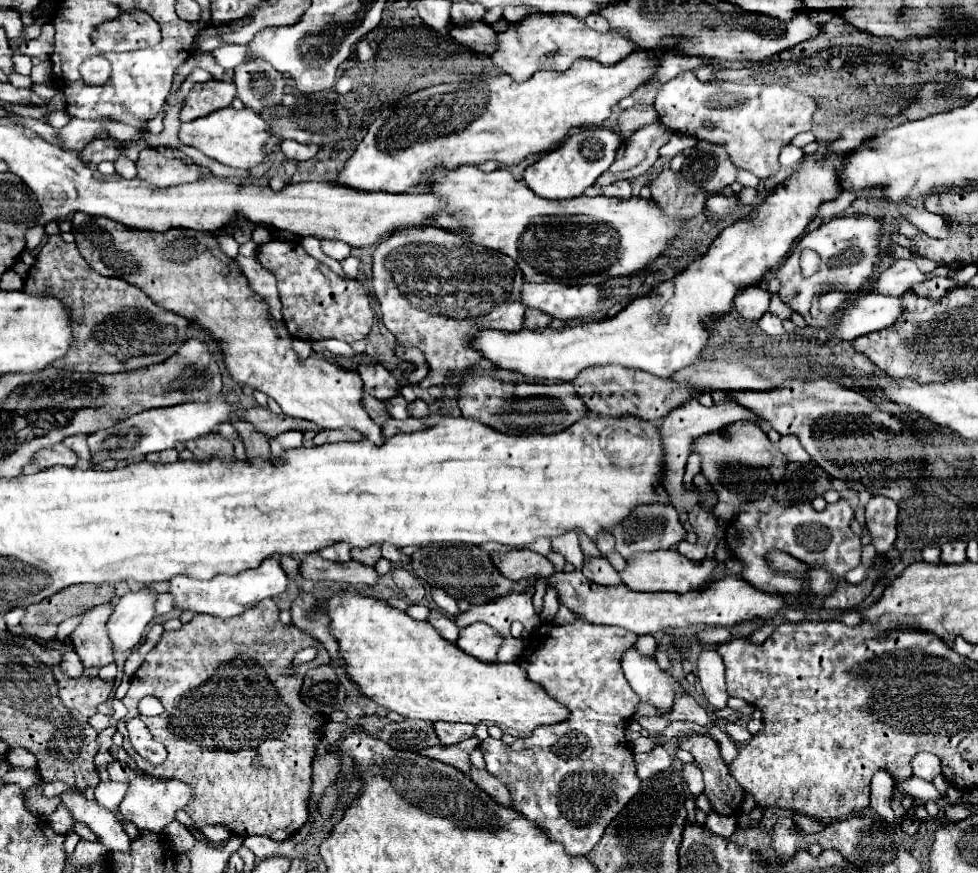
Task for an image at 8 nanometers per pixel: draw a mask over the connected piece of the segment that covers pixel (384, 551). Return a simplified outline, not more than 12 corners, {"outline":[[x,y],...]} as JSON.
{"outline":[[383,544],[381,558],[409,564],[409,556],[403,556],[393,544]]}

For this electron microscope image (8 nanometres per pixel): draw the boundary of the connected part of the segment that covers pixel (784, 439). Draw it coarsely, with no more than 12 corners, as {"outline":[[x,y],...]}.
{"outline":[[793,434],[781,436],[777,446],[787,462],[811,460]]}

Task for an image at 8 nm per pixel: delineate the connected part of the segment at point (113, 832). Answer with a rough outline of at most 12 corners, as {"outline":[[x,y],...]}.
{"outline":[[79,792],[61,802],[109,850],[129,850],[115,812]]}

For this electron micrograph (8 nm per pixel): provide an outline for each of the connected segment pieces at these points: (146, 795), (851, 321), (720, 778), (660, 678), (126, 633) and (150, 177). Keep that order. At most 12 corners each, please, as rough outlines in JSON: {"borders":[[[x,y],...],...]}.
{"borders":[[[111,762],[129,786],[119,810],[143,832],[163,832],[193,796],[187,782]],[[861,294],[843,308],[837,336],[855,340],[891,326],[899,296]],[[709,734],[679,738],[703,772],[705,796],[723,816],[739,816],[743,790]],[[631,646],[621,658],[643,702],[671,710],[677,680]],[[127,592],[107,622],[115,650],[141,642],[159,594]],[[145,148],[137,176],[159,188],[199,180],[203,168]]]}

